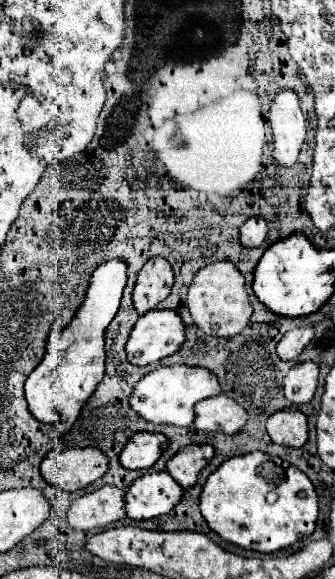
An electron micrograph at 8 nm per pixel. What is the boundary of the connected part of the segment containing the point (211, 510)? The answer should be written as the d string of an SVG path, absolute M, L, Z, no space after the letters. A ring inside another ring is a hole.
M262 451L224 461L204 483L200 511L210 529L224 541L260 553L272 553L294 545L316 529L318 495L312 481L292 463ZM304 491L306 497L298 497Z

